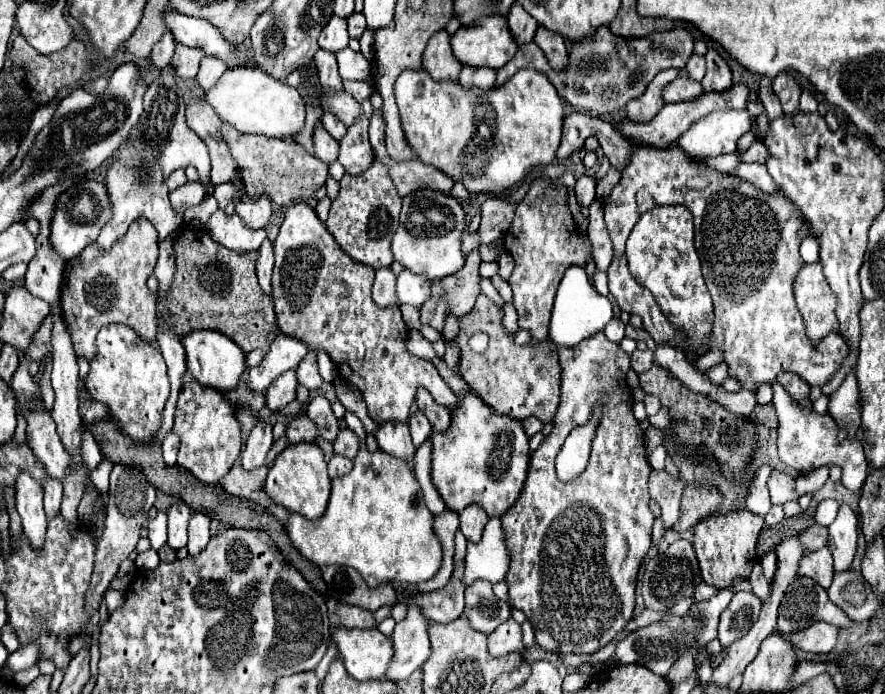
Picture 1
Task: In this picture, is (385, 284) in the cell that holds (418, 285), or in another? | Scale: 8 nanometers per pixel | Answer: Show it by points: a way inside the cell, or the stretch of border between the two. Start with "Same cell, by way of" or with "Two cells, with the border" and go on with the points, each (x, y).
Two cells, with the border (398, 276), (396, 282), (396, 294), (400, 305)

